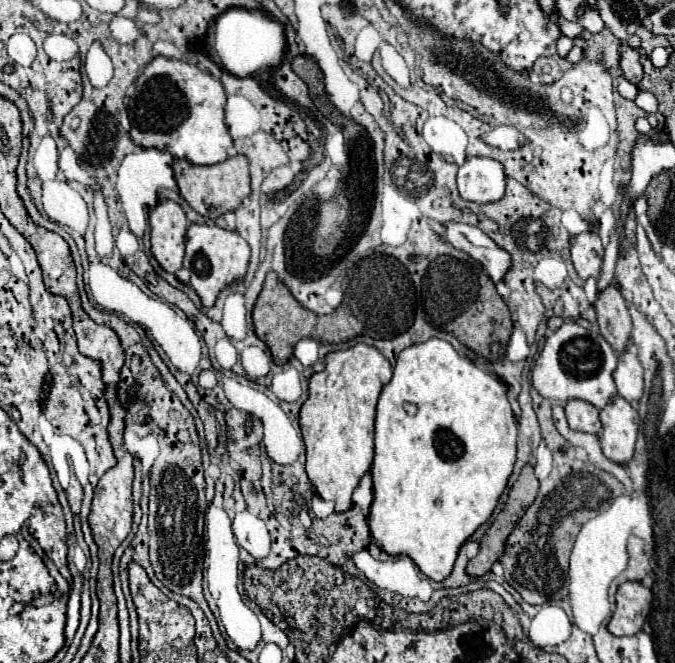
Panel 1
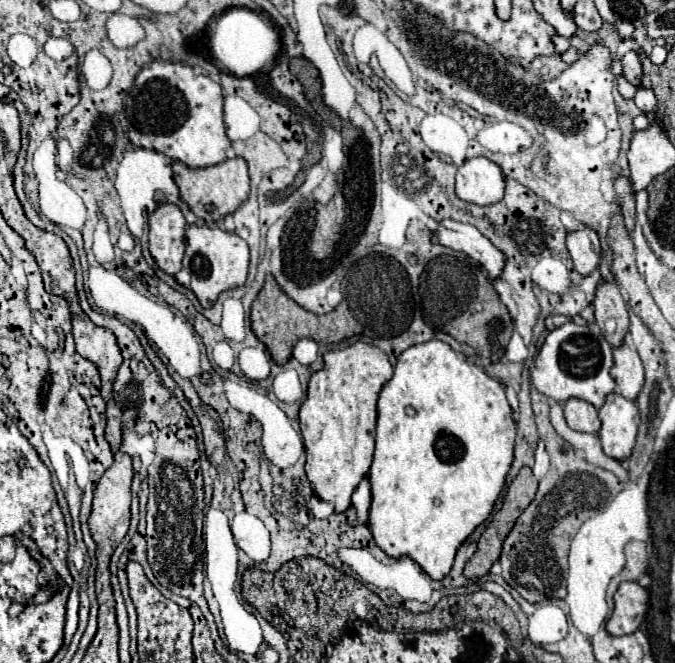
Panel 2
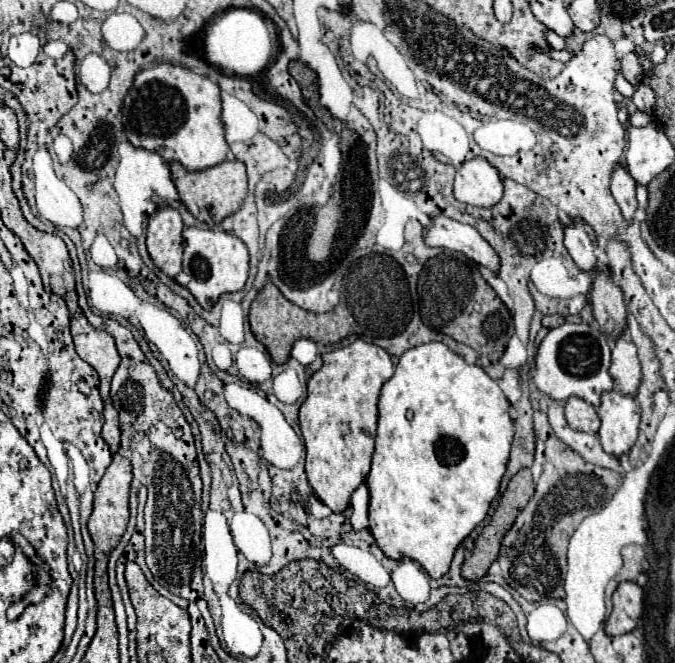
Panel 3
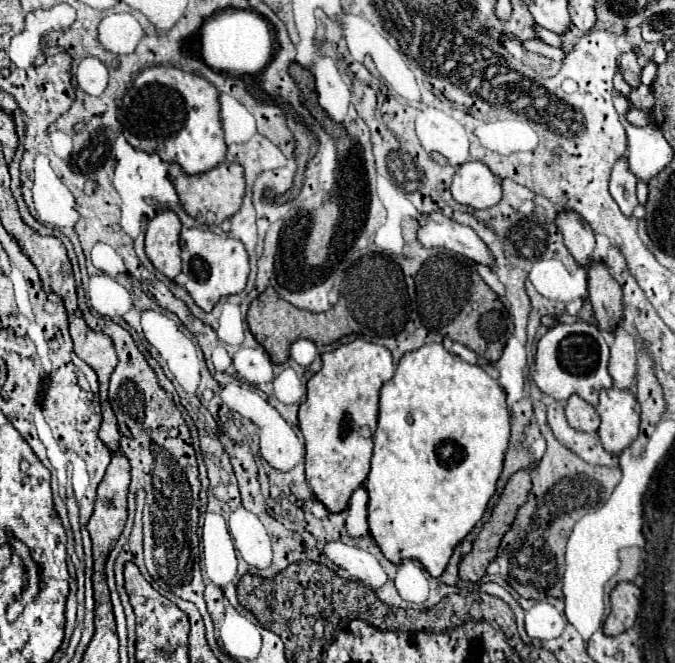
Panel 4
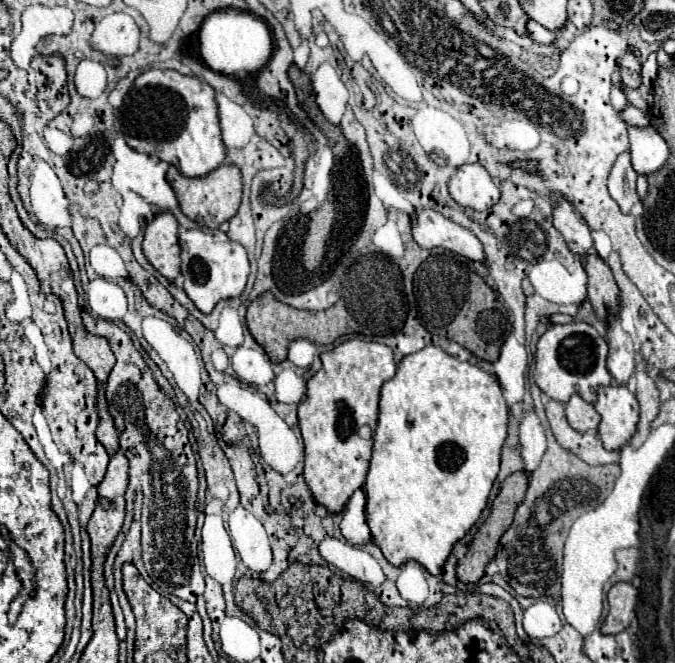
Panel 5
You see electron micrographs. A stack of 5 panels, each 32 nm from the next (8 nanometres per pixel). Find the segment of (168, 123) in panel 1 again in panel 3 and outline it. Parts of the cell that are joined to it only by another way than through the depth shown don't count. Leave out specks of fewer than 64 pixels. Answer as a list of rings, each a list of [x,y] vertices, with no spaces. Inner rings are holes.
[[[156,62],[140,70],[124,98],[122,114],[128,142],[136,148],[158,152],[170,162],[180,162],[186,170],[204,170],[226,160],[228,142],[224,138],[220,86],[190,68]]]

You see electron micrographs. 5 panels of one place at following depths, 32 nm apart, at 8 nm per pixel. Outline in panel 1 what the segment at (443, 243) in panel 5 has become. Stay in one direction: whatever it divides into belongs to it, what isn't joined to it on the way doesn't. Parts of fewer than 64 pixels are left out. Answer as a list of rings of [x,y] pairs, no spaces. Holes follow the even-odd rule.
[[[448,222],[444,240],[454,248],[470,254],[476,262],[480,262],[496,284],[504,280],[508,268],[512,266],[512,258],[508,256],[508,252],[504,252],[490,236],[486,236],[476,226]]]

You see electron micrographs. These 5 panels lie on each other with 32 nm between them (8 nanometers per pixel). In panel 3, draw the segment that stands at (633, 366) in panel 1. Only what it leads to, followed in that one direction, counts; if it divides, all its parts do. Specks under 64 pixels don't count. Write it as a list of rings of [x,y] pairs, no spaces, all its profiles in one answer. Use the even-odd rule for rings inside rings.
[[[620,336],[612,348],[612,366],[610,376],[614,378],[614,390],[624,392],[626,396],[634,396],[638,392],[642,370],[640,360],[636,356],[636,346]]]

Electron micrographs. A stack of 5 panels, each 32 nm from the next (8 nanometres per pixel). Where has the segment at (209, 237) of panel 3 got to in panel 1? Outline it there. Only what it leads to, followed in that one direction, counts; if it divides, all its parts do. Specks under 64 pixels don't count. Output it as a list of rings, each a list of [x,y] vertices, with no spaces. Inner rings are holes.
[[[190,224],[186,232],[186,258],[184,268],[190,272],[190,286],[198,292],[204,306],[214,306],[216,296],[230,282],[242,280],[250,260],[248,242],[232,230],[216,224]]]

